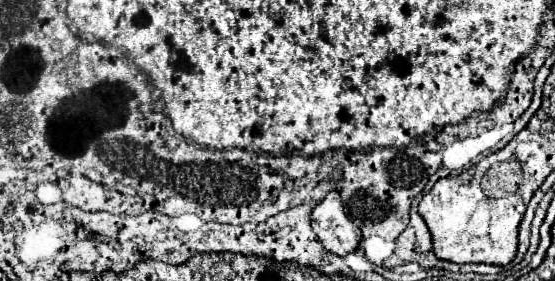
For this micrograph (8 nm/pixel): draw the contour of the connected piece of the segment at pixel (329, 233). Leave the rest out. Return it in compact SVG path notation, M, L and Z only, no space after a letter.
M335 190L313 208L311 226L323 248L337 256L353 252L361 242L361 230L345 216L343 204Z

